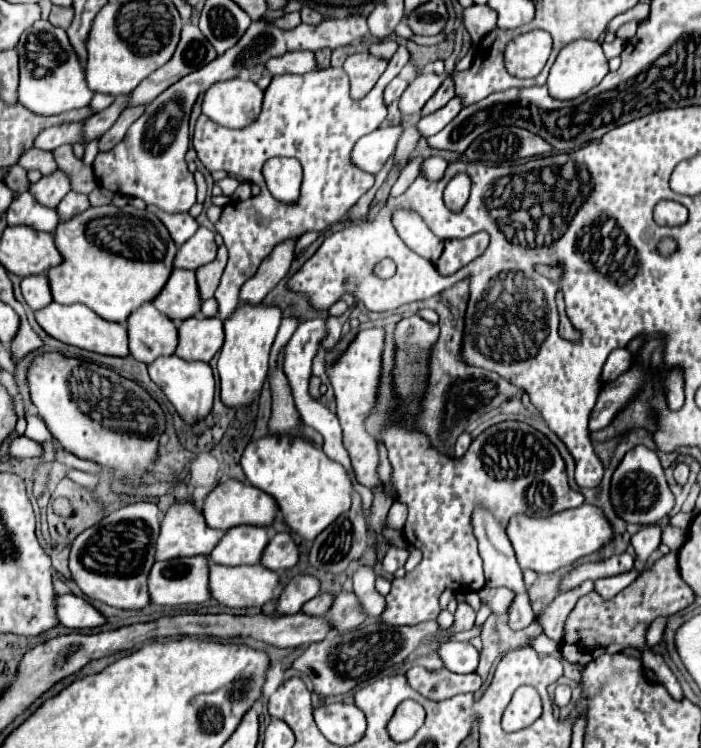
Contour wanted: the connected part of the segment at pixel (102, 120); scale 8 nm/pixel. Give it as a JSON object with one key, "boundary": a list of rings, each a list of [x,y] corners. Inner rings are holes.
{"boundary":[[[117,96],[115,102],[109,108],[105,108],[103,112],[93,114],[91,118],[87,118],[85,128],[83,128],[87,142],[93,140],[93,138],[97,138],[97,136],[101,136],[101,134],[105,134],[115,124],[115,120],[119,118],[119,114],[125,108],[127,108],[127,96]]]}

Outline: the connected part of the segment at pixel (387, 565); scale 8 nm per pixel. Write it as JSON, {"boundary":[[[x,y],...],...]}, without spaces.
{"boundary":[[[389,548],[387,556],[383,560],[383,568],[393,574],[397,568],[405,566],[407,558],[409,558],[409,550],[407,548]]]}

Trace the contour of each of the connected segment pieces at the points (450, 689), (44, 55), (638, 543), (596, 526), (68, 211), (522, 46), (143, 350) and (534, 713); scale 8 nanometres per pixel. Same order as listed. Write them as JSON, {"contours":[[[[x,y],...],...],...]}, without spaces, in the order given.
{"contours":[[[[413,666],[407,670],[407,680],[411,688],[423,694],[429,700],[447,700],[461,692],[475,692],[479,690],[479,674],[453,674],[445,668],[429,672],[423,666]]],[[[37,20],[31,28],[21,34],[17,44],[21,80],[17,88],[17,102],[33,114],[51,116],[67,110],[83,108],[91,102],[93,92],[87,88],[83,66],[75,50],[69,44],[65,30],[55,28],[49,20]]],[[[655,524],[655,526],[643,526],[639,532],[635,532],[631,536],[631,544],[637,552],[637,560],[635,560],[635,568],[639,572],[645,570],[645,560],[647,560],[647,554],[651,554],[659,544],[661,544],[661,526]]],[[[583,504],[573,510],[563,510],[559,514],[553,514],[551,518],[531,518],[519,514],[511,518],[511,522],[507,522],[505,530],[515,550],[519,566],[523,570],[531,568],[537,574],[549,574],[559,568],[571,566],[577,558],[583,558],[603,548],[613,536],[613,530],[605,520],[603,512],[591,504]]],[[[69,192],[57,206],[57,212],[59,212],[59,218],[61,220],[67,220],[67,218],[73,218],[77,214],[81,214],[83,210],[89,208],[89,198],[85,194],[79,194],[79,192]]],[[[531,30],[515,36],[505,46],[505,68],[515,78],[535,78],[551,54],[551,36]]],[[[143,304],[127,318],[129,354],[145,364],[159,356],[171,356],[177,348],[175,324],[155,310],[153,304]]],[[[521,686],[513,694],[501,720],[505,732],[515,732],[531,726],[541,716],[541,698],[530,686]]]]}

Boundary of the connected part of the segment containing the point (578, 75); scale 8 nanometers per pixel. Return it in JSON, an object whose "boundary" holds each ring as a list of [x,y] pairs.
{"boundary":[[[577,40],[559,52],[555,64],[551,66],[551,72],[547,78],[547,88],[549,88],[551,98],[555,98],[555,100],[573,100],[573,98],[589,92],[591,88],[595,88],[607,76],[607,72],[609,72],[609,66],[607,66],[607,58],[601,50],[601,44],[591,42],[591,40]]]}

